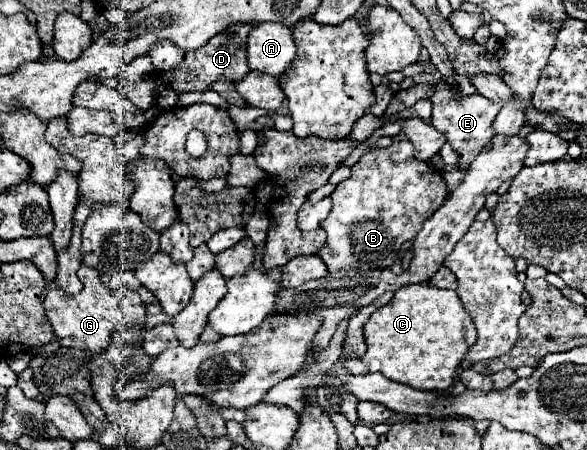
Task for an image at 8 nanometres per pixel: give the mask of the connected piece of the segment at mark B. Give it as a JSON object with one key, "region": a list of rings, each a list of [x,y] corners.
{"region":[[[403,140],[403,142],[393,142],[387,148],[369,150],[351,168],[351,178],[339,182],[331,194],[333,208],[329,216],[321,222],[321,228],[327,232],[327,242],[317,252],[317,256],[325,262],[329,272],[351,270],[351,268],[355,270],[391,268],[403,244],[413,240],[421,232],[423,222],[433,216],[433,210],[437,210],[445,198],[447,198],[447,186],[441,172],[425,162],[419,162],[413,156],[411,142]]]}

